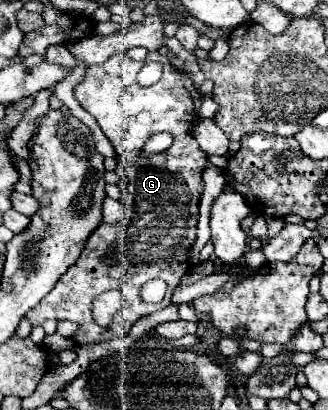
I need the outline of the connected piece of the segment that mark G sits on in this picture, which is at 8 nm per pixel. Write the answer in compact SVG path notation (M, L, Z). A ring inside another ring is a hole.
M158 50L148 52L146 60L156 60L164 66L164 74L154 86L144 88L138 84L136 74L142 68L142 62L134 62L126 58L126 54L116 54L104 64L94 66L96 70L88 68L82 82L74 88L74 98L94 116L117 154L116 174L120 176L118 186L122 190L120 202L124 206L124 220L114 224L114 228L110 224L100 224L88 238L76 264L72 264L62 276L60 286L42 298L26 318L34 326L48 318L76 322L80 326L74 334L78 344L102 342L128 334L136 320L170 304L174 288L190 270L190 248L196 240L198 202L202 196L202 168L208 162L208 156L192 138L192 126L198 120L202 96L194 90L190 76L172 68L170 60L160 56ZM158 132L170 132L174 136L172 146L164 152L142 158L140 152L146 140ZM166 254L174 254L174 264L166 262ZM124 276L130 276L130 280L124 282ZM136 276L140 276L140 282L162 278L168 284L164 300L158 304L142 302ZM124 286L128 286L128 296L124 296L122 308L110 322L108 330L100 328L92 318L92 300L102 290L122 290Z

